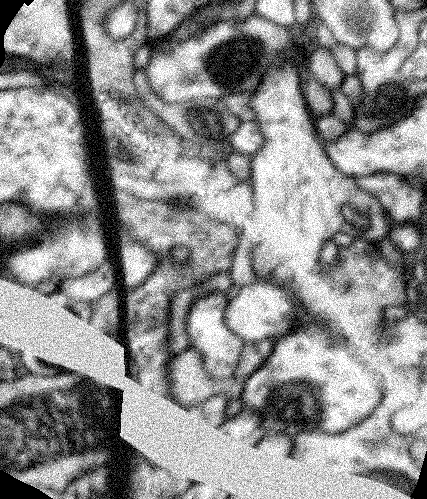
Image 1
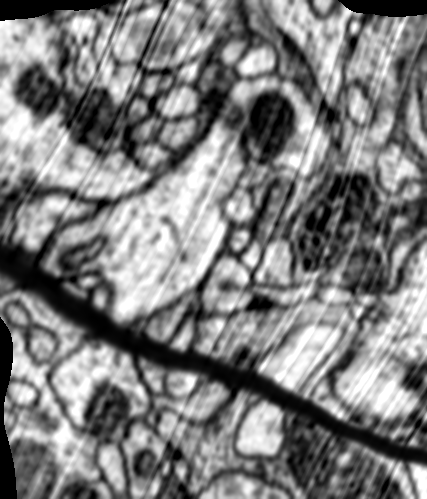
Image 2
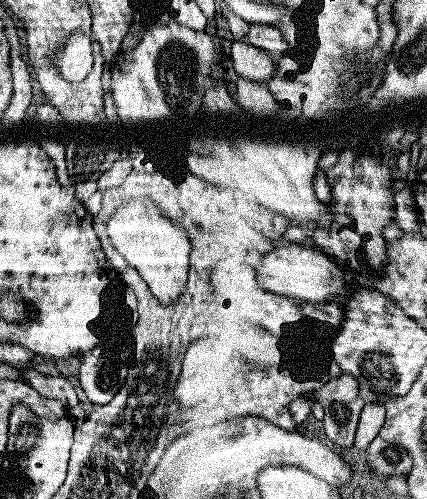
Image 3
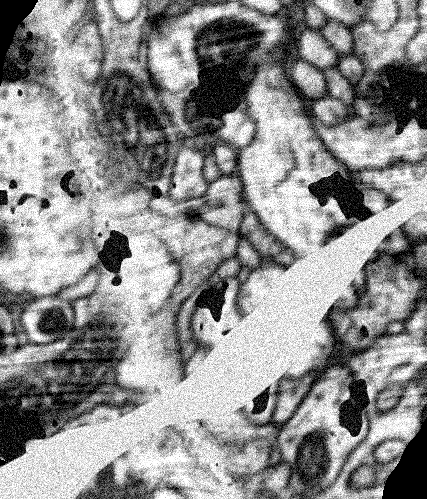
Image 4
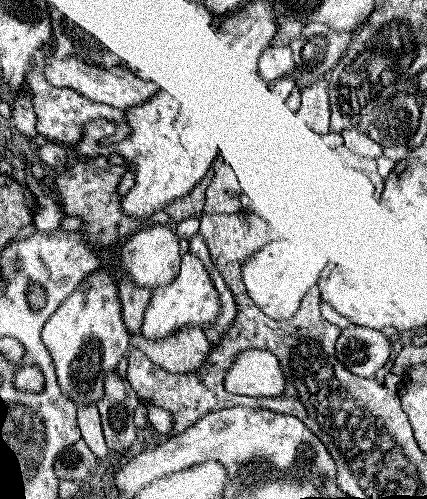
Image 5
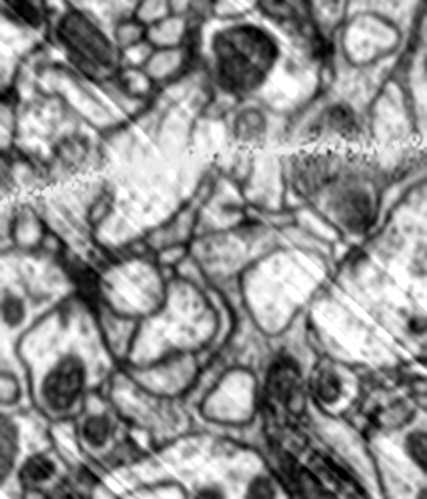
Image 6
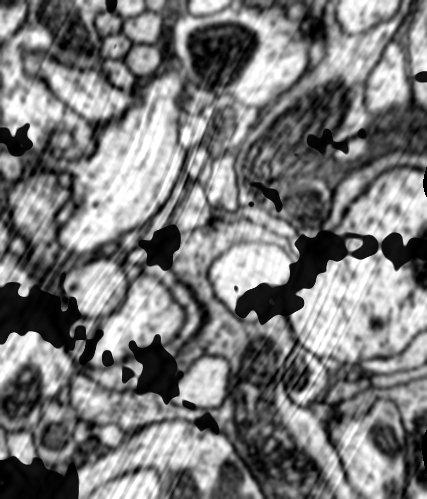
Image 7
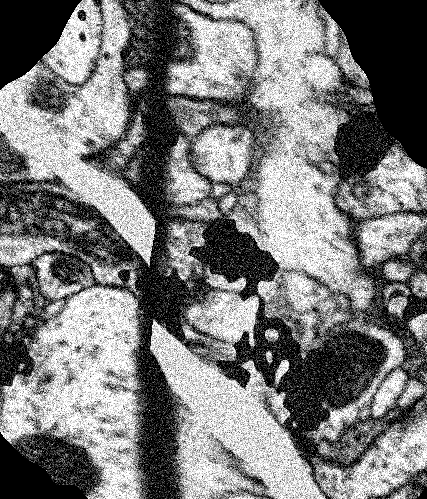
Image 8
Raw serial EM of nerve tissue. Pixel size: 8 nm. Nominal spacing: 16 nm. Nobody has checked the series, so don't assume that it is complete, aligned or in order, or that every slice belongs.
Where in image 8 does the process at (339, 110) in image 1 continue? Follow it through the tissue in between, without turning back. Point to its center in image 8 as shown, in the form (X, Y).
(421, 281)

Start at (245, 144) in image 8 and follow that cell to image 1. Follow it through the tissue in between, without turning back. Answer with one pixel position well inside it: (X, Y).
(258, 311)

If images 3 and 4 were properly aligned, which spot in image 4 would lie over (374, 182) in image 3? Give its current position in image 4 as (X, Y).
(405, 288)

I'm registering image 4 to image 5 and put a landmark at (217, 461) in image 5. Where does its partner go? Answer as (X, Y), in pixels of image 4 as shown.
(159, 479)

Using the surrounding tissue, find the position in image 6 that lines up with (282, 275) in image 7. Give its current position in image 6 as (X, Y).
(313, 284)

